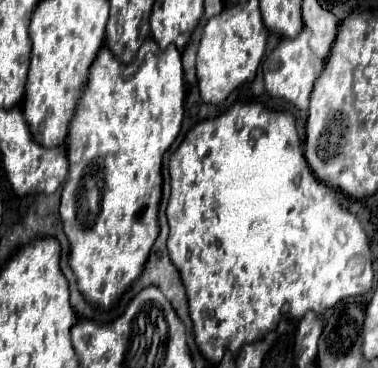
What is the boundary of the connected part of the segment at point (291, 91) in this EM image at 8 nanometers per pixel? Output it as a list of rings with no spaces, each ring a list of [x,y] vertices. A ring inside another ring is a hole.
[[[302,30],[296,38],[282,38],[280,44],[272,50],[272,54],[262,62],[262,74],[264,74],[264,84],[266,90],[272,96],[280,96],[286,102],[292,102],[298,110],[308,108],[308,98],[312,92],[312,84],[316,76],[320,74],[324,62],[312,52],[310,48],[310,30]]]

